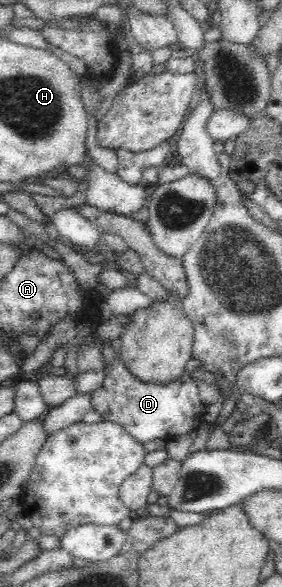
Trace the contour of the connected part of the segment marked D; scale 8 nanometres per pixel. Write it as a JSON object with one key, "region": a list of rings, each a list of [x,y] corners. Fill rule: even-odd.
{"region":[[[111,341],[102,343],[105,379],[102,387],[91,391],[92,409],[98,411],[102,420],[114,422],[128,432],[138,444],[145,444],[154,439],[173,438],[177,435],[196,431],[203,422],[202,415],[207,405],[200,399],[198,386],[190,374],[170,383],[142,382],[132,375],[123,359],[115,358]]]}

